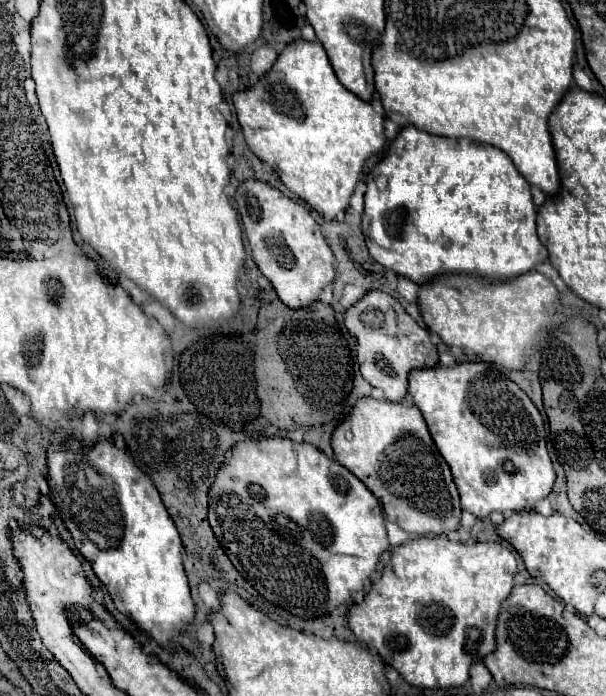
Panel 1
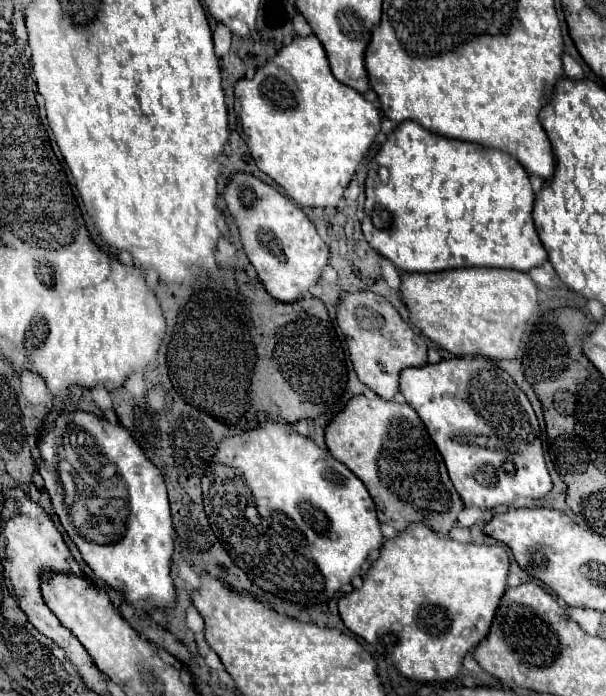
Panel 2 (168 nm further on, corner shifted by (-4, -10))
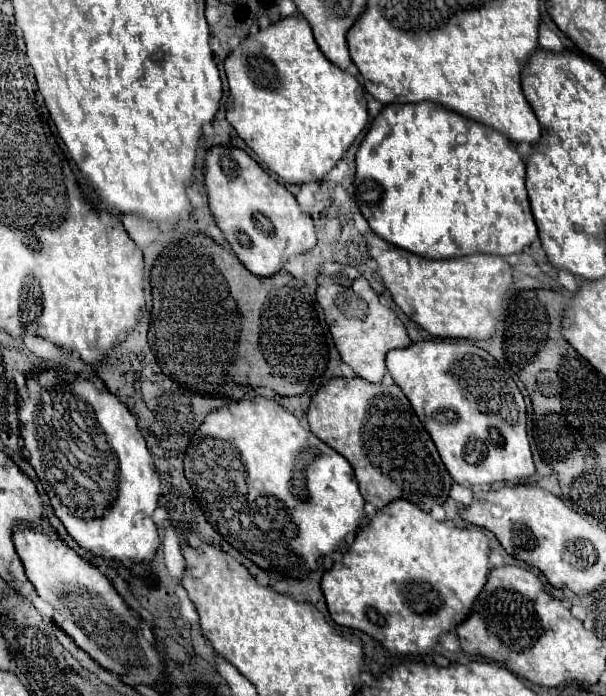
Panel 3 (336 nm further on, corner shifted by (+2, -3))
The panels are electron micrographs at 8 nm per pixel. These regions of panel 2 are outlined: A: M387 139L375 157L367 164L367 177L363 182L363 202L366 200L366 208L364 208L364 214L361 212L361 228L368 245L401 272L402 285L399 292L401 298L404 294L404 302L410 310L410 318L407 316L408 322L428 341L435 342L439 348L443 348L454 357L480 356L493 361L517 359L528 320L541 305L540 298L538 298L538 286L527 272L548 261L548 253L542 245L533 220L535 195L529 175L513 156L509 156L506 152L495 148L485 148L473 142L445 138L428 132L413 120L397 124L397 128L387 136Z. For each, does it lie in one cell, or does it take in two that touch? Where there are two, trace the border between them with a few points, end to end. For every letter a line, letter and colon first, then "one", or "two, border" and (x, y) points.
A: two, border (401, 273), (427, 273), (447, 268), (464, 267), (510, 268), (526, 273)

